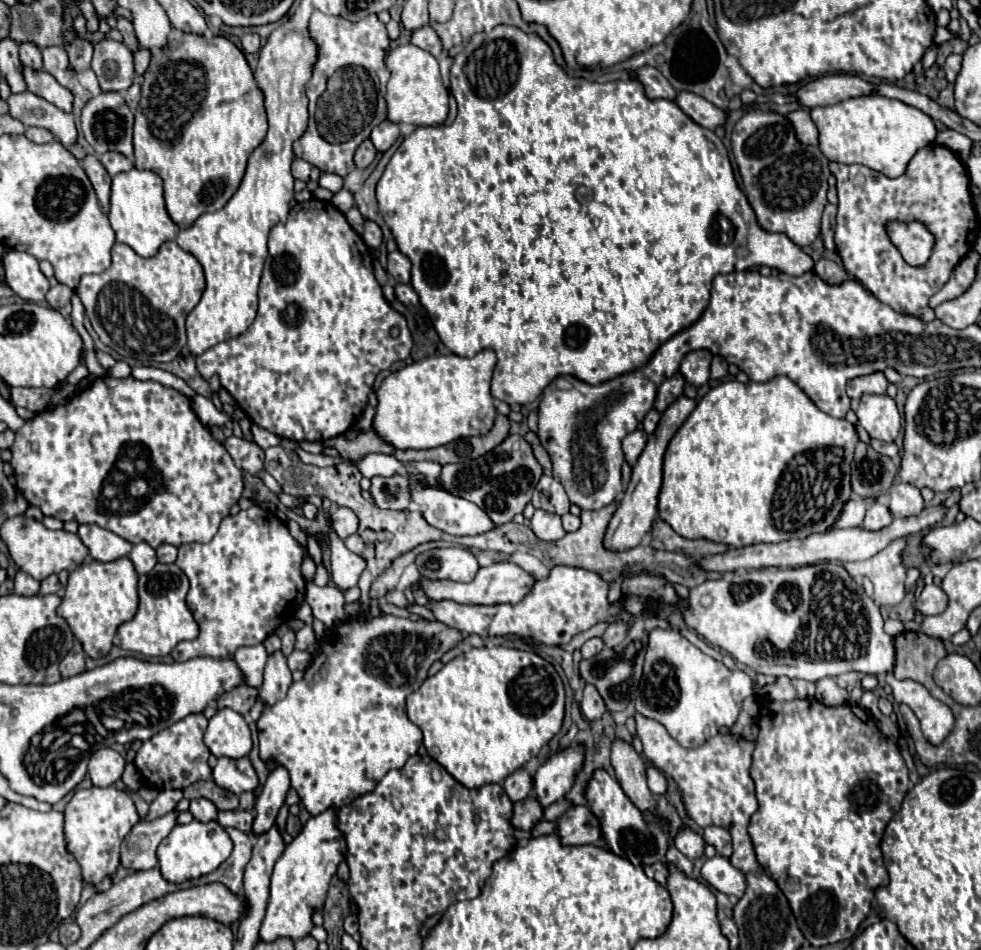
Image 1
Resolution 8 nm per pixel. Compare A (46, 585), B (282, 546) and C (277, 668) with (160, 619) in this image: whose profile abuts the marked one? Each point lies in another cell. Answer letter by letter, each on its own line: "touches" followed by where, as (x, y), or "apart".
A: apart
B: touches (187, 607)
C: apart

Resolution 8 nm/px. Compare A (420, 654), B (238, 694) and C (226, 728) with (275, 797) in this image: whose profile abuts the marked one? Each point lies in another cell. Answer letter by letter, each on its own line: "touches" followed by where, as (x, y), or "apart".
A: touches (287, 773)
B: apart
C: apart

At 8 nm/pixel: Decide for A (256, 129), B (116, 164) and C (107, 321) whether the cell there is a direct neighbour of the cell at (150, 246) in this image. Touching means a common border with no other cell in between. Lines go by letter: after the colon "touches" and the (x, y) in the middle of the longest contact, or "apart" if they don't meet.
A: touches (163, 193)
B: touches (123, 171)
C: touches (142, 255)

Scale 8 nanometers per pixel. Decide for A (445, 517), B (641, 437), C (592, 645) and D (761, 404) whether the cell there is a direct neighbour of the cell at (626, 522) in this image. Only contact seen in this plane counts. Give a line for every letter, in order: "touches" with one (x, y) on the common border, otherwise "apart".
A: apart
B: touches (641, 452)
C: apart
D: touches (664, 455)

